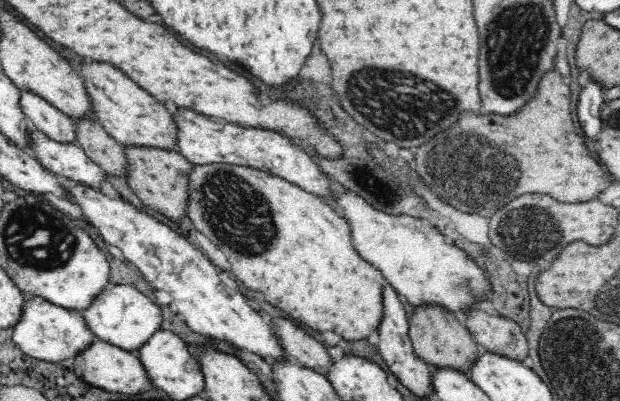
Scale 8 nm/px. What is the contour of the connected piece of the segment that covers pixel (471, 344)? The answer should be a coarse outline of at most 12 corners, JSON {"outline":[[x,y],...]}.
{"outline":[[411,308],[408,336],[431,367],[469,374],[482,350],[462,318]]}

